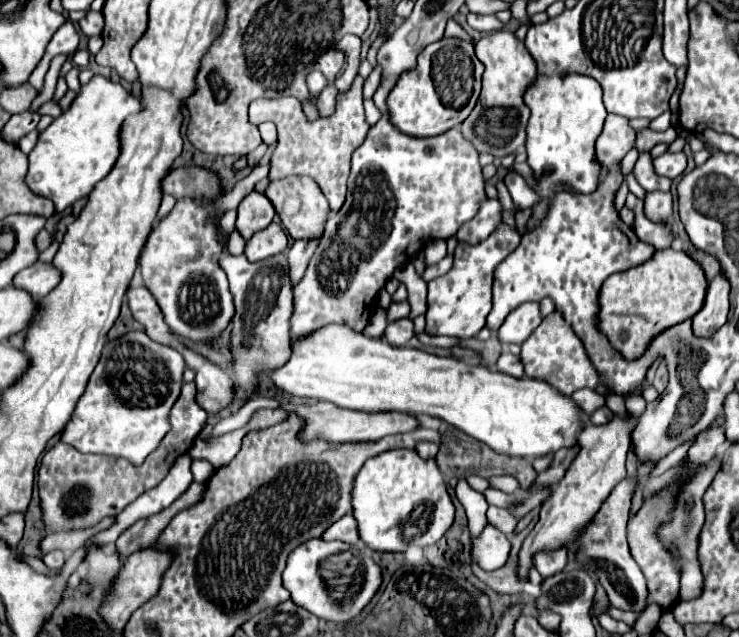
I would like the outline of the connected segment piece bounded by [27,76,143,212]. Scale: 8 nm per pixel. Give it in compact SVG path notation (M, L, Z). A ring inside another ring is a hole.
M93 76L89 84L81 86L71 108L55 118L43 134L39 134L37 146L29 154L27 186L33 188L35 194L49 198L57 212L63 212L79 198L89 196L95 184L109 174L119 158L119 132L123 120L139 110L143 110L141 102L121 84L103 76Z

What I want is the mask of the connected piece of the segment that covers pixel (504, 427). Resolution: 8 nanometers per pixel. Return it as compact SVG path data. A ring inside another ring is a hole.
M329 324L317 332L297 340L293 354L285 368L277 368L269 378L285 392L301 398L317 398L333 402L341 408L361 412L405 412L405 414L429 414L441 418L447 424L463 430L475 440L485 442L499 454L509 456L545 456L555 454L559 448L575 446L577 432L583 428L581 410L571 398L561 396L553 386L533 378L513 378L509 374L489 370L487 366L467 364L453 356L437 356L415 348L393 348L385 340L369 338L341 324Z

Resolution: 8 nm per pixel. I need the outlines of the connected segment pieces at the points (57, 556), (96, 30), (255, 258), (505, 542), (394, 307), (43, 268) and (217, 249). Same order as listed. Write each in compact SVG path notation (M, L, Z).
M53 550L53 552L49 552L49 554L43 556L43 562L45 562L47 568L57 570L57 568L61 568L65 564L65 554L61 550Z
M89 12L85 18L79 20L79 28L83 30L85 36L99 36L104 27L104 17L102 12Z
M269 224L269 228L257 232L247 240L245 256L249 262L261 262L269 256L277 256L287 250L287 234L279 224Z
M491 524L481 532L481 536L471 538L471 542L473 542L471 554L483 570L497 570L509 558L511 552L509 538Z
M393 302L389 306L389 314L387 314L389 322L395 322L395 320L405 318L405 316L409 316L409 304L407 302Z
M37 262L37 264L21 270L13 278L13 286L29 292L33 298L41 300L43 296L47 296L59 284L59 280L61 280L59 270L53 264Z
M185 198L177 200L171 214L153 228L139 260L143 282L163 310L167 326L193 342L209 344L217 340L235 314L227 276L217 264L221 254L223 246L217 240L207 206Z

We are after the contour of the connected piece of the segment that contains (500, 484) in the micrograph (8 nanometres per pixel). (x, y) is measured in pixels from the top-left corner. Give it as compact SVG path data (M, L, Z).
M493 476L489 478L489 488L501 490L505 494L513 494L519 488L519 482L513 476Z

